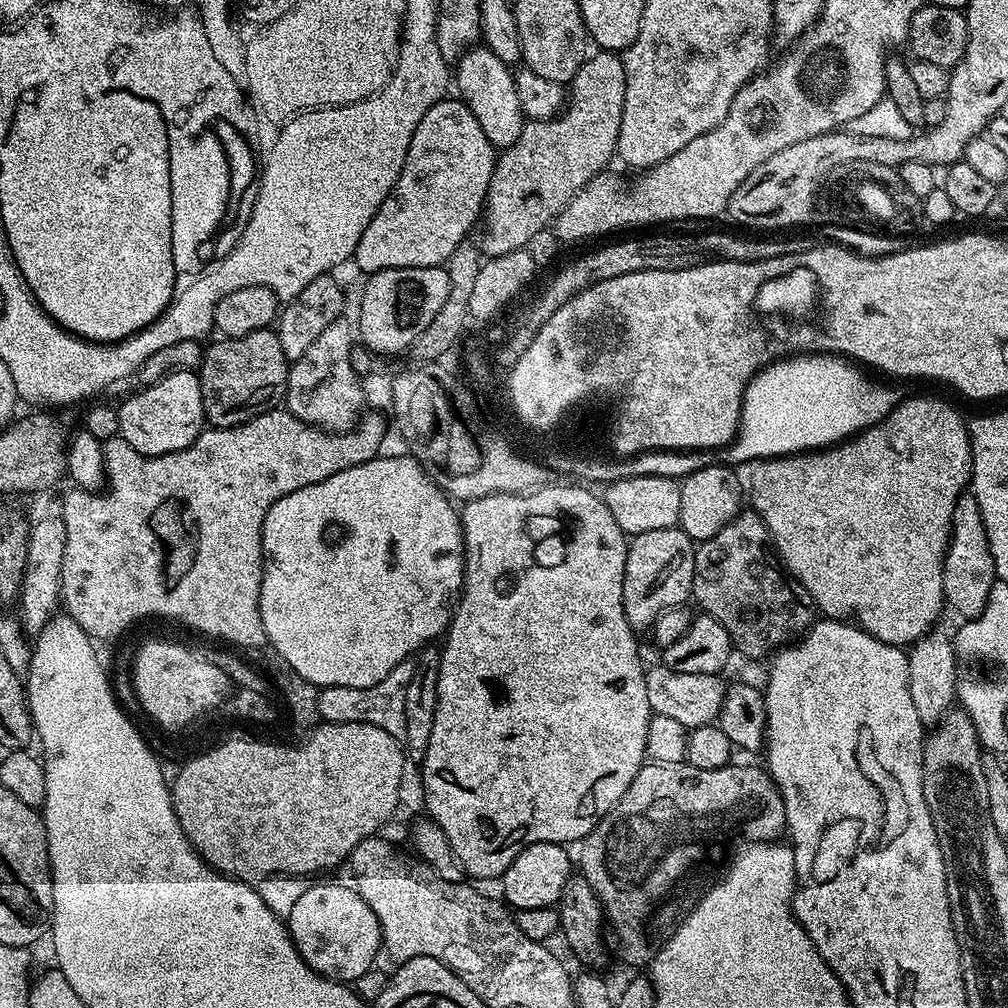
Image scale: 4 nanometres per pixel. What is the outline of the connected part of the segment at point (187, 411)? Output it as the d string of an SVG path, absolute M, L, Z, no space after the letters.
M171 372L157 384L139 389L124 405L119 405L119 436L138 454L161 456L178 450L186 450L205 431L206 421L202 406L202 386L196 372Z

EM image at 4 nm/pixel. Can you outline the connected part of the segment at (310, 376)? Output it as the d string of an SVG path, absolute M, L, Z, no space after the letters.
M341 318L326 326L326 330L322 330L310 345L310 350L306 350L306 354L295 360L288 370L287 411L325 432L351 432L365 411L364 388L360 385L363 384L362 378L350 362L354 328L346 321Z

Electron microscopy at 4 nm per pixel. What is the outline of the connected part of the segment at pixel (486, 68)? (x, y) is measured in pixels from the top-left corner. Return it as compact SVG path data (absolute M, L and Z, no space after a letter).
M473 46L456 61L454 68L455 91L456 88L460 91L457 92L459 99L472 111L474 118L478 118L478 126L482 126L486 138L490 138L497 150L518 142L518 134L522 134L526 117L518 102L516 78L509 65L504 64L502 58L498 58L498 54L494 54L489 48Z

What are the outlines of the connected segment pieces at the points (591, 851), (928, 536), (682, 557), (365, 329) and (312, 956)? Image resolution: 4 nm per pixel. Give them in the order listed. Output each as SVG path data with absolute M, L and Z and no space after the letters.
M645 762L638 770L638 774L634 774L634 782L630 782L630 786L626 790L626 794L622 794L620 801L609 810L603 818L598 822L598 826L594 826L594 830L590 830L590 834L579 841L580 860L578 856L578 872L588 885L594 890L594 894L600 899L600 906L604 910L607 923L616 931L616 940L620 943L620 956L629 964L630 967L636 968L632 970L640 970L644 964L651 965L654 955L654 944L648 941L648 915L652 912L652 907L691 870L695 864L703 862L707 856L712 856L716 852L716 848L720 848L727 842L731 836L741 836L742 839L748 840L744 842L772 842L777 838L783 837L786 832L786 806L782 802L782 794L778 790L778 786L772 781L771 776L763 767L755 768L752 764L739 764L733 762L722 766L718 770L698 770L694 766L690 766L687 762L682 764L658 764L655 762Z
M932 396L901 399L898 407L885 420L864 432L857 432L855 436L835 446L803 454L773 456L771 460L759 461L752 470L751 511L757 512L762 522L766 522L773 549L787 575L808 591L817 609L825 617L851 618L874 638L897 646L911 646L937 627L936 619L939 618L940 611L945 611L946 608L944 555L948 549L948 537L952 534L954 502L958 502L958 498L965 495L972 478L972 437L969 425L946 401L935 400Z
M679 526L666 530L646 530L646 534L638 534L628 540L626 570L622 582L622 606L626 610L626 618L632 628L637 630L651 629L654 621L666 610L679 608L689 603L694 582L696 549L697 545Z
M447 267L395 268L373 272L367 277L360 296L358 336L373 354L404 352L420 339L422 330L434 322L438 310L448 302L450 278Z
M309 883L306 894L298 898L294 910L286 917L288 925L288 935L292 937L294 946L298 954L308 963L308 965L320 976L327 976L329 980L344 982L355 982L365 974L373 971L372 959L382 948L380 938L380 927L378 918L374 918L374 910L362 902L362 898L357 894L355 887L344 884L315 884Z

